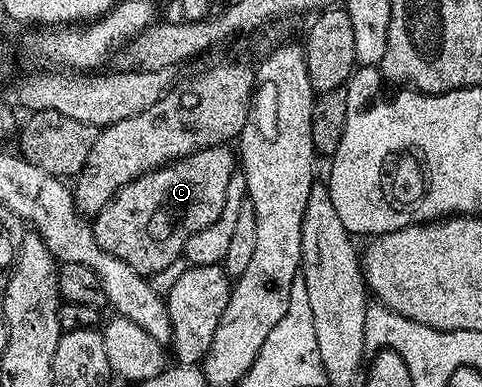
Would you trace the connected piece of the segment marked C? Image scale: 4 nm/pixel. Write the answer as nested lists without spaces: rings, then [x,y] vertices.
[[[226,144],[210,145],[207,149],[198,149],[198,151],[190,153],[187,157],[180,157],[178,161],[171,161],[169,164],[161,166],[160,169],[143,173],[137,179],[130,181],[129,184],[121,186],[113,200],[93,218],[95,238],[99,246],[115,255],[117,259],[129,263],[129,267],[133,267],[133,271],[144,275],[158,275],[162,273],[165,267],[175,265],[183,257],[183,248],[188,239],[194,233],[205,231],[205,227],[209,227],[209,223],[213,223],[217,219],[217,215],[221,215],[221,207],[225,207],[225,191],[229,191],[229,179],[237,171],[236,154],[232,150],[230,153],[227,149],[230,148]]]

